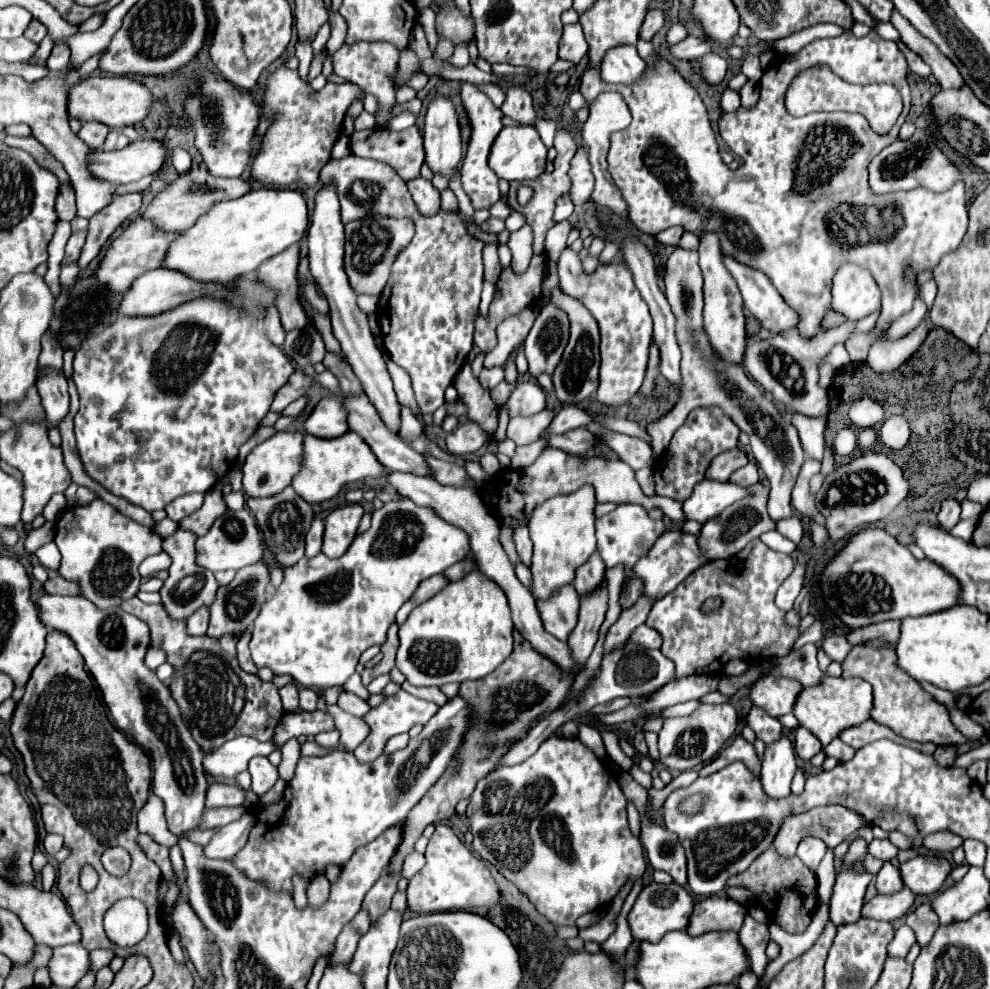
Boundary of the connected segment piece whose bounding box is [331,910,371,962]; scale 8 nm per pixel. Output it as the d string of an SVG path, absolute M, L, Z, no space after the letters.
M359 910L355 914L355 918L349 924L345 924L345 928L341 930L341 934L337 938L337 948L331 954L331 960L333 962L337 962L337 960L341 960L341 962L347 960L349 962L353 952L355 952L355 948L357 948L359 938L369 930L369 926L371 926L369 912L367 910Z

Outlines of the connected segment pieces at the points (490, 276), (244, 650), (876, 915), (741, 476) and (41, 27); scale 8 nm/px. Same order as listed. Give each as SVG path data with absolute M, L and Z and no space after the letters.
M485 244L485 246L483 246L483 264L484 279L496 284L503 268L501 268L501 264L499 264L499 256L497 256L497 246L495 246L495 244Z
M249 630L239 636L239 640L237 640L237 658L239 658L239 664L241 664L241 668L243 668L245 672L257 674L257 668L255 668L251 656L249 656L249 646L247 646L247 644L249 644L249 638L251 638Z
M903 888L901 892L893 894L893 896L873 896L869 902L863 904L863 918L871 918L871 920L897 920L903 918L909 910L913 910L915 906L915 894L909 888Z
M749 462L747 466L743 466L743 468L735 470L735 472L731 474L731 478L729 478L729 480L731 480L731 482L735 482L735 484L753 486L753 484L757 484L757 482L759 482L759 468L757 468L757 464L755 464L755 462Z
M33 18L33 20L31 20L31 24L27 26L25 38L29 38L29 40L31 40L31 42L35 42L35 44L39 44L45 36L47 36L47 28L45 28L45 24L43 24L43 22L39 22L37 18Z

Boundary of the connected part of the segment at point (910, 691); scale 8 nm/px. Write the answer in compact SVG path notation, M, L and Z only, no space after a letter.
M857 645L851 648L847 658L843 660L843 676L859 676L873 686L873 712L871 718L879 724L889 726L895 734L915 740L915 742L933 742L937 746L949 744L967 744L967 738L952 724L949 711L943 703L931 698L911 676L901 674L895 666L895 650L893 648L873 648L873 646Z

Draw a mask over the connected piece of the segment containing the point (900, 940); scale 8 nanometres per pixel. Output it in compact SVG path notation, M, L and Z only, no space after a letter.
M903 924L903 926L899 926L895 930L895 936L887 946L887 950L889 950L887 956L889 958L905 958L913 944L915 944L915 934L913 934L913 930L909 926Z

